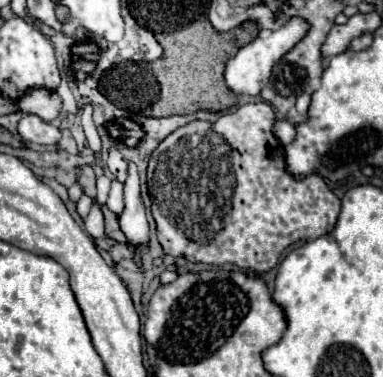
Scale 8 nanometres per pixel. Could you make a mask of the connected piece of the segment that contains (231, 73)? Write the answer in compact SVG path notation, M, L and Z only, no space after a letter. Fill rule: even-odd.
M300 17L290 19L282 29L268 33L266 37L258 37L252 43L244 45L228 63L226 63L226 71L224 71L224 81L226 87L234 93L234 95L250 95L256 97L260 95L260 91L268 85L268 77L270 71L274 67L274 63L278 63L302 37L306 35L306 21L302 21Z

